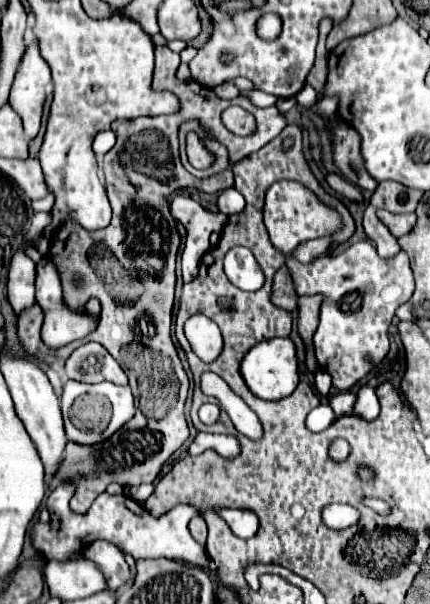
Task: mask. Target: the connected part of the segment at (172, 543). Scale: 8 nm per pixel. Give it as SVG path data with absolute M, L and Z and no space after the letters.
M60 482L48 496L50 514L60 516L60 532L56 536L36 536L34 538L34 548L42 552L44 558L66 560L74 550L80 550L82 546L94 540L108 540L116 544L118 548L124 548L136 560L138 558L172 558L172 560L184 560L184 562L190 562L202 568L209 565L210 558L206 549L204 552L204 546L198 544L188 532L188 522L198 514L194 506L178 504L164 516L154 518L148 514L146 508L136 504L132 498L126 498L124 494L102 492L86 514L74 514L68 508L68 502L72 496L74 492L70 490L70 482Z

